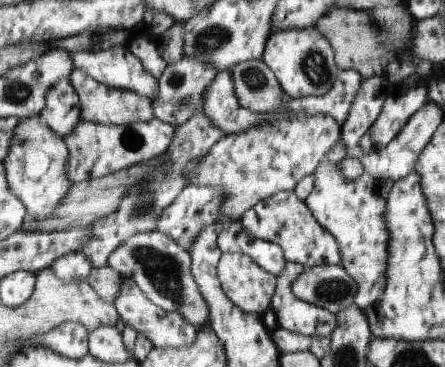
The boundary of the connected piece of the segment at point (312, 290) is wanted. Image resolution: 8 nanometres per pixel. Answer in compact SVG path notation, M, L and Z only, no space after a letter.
M324 264L307 268L293 282L292 290L298 298L337 313L354 304L358 283L341 264Z

